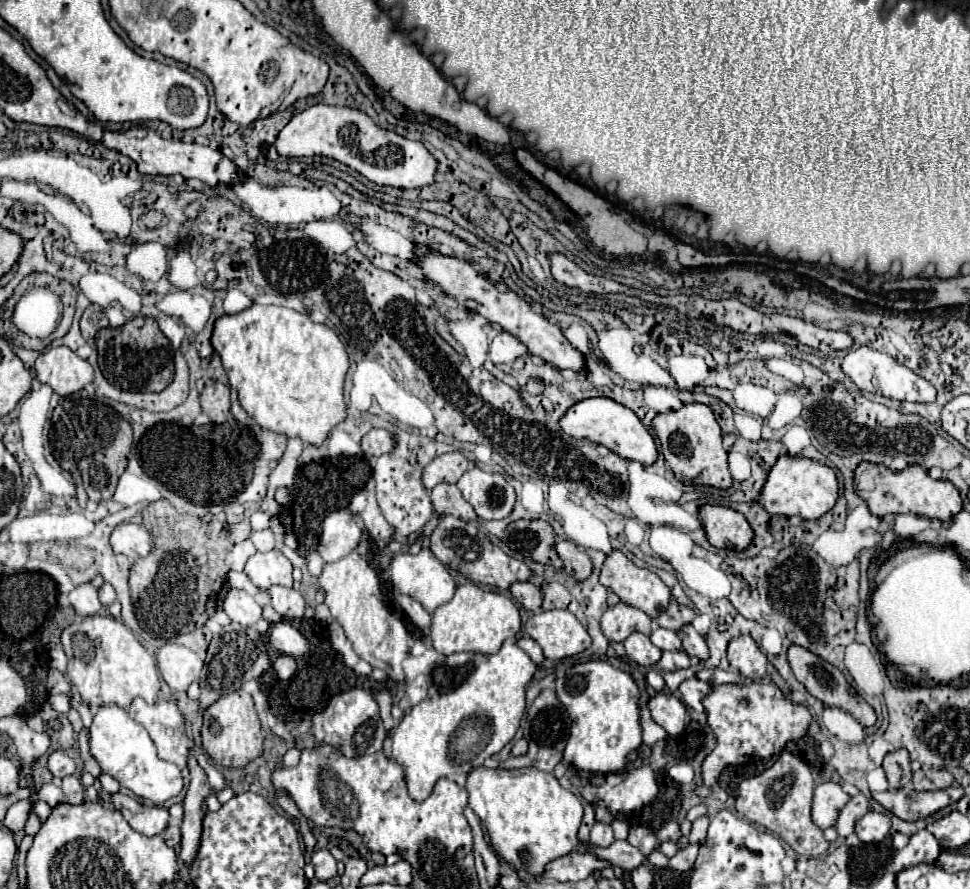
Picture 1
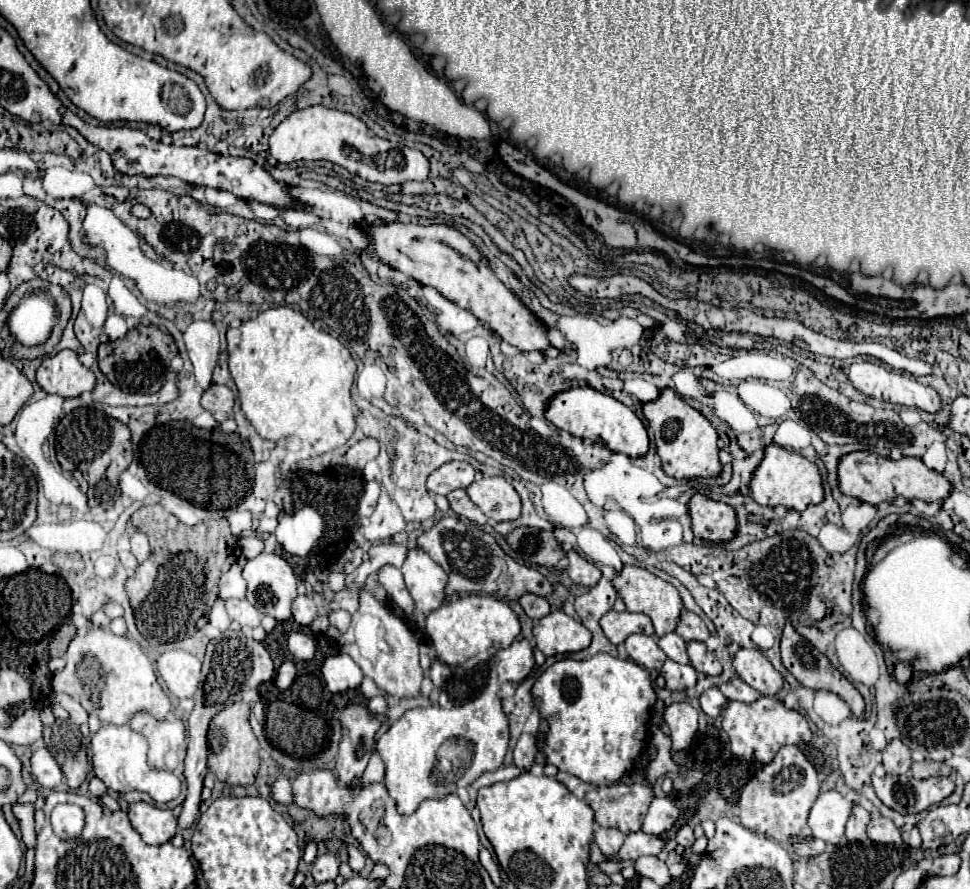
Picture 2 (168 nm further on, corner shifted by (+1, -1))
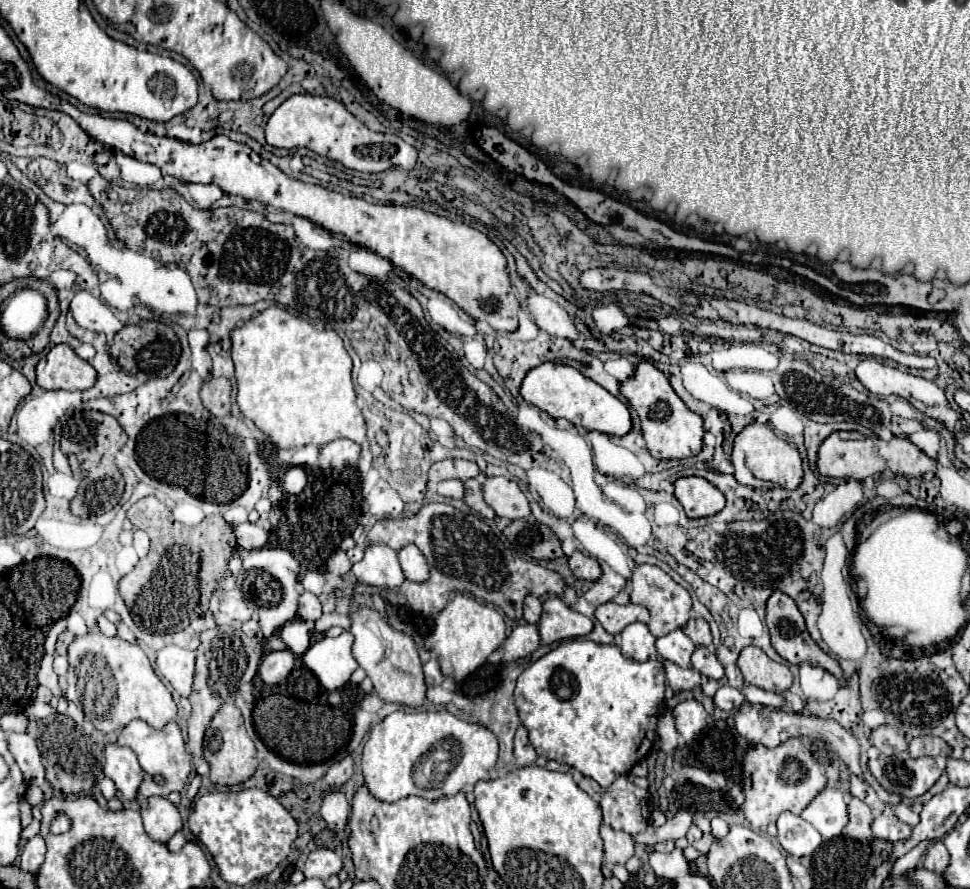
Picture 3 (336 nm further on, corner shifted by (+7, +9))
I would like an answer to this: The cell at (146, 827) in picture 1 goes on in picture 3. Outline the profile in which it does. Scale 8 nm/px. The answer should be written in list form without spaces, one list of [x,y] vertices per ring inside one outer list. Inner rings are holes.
[[[165,797],[141,799],[141,817],[147,835],[153,841],[167,843],[177,831],[183,829],[179,809]]]

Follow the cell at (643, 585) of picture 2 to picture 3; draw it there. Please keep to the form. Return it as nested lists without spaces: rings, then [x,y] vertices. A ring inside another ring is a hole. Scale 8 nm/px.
[[[639,565],[631,577],[631,589],[633,589],[631,603],[637,603],[637,605],[643,605],[649,609],[649,613],[651,613],[649,629],[655,637],[663,637],[663,635],[687,625],[687,621],[691,617],[691,595],[659,567]]]

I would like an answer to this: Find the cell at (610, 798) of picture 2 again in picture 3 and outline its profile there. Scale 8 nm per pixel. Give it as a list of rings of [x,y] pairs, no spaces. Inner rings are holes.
[[[547,761],[547,769],[571,773],[571,775],[575,777],[577,785],[579,785],[583,791],[587,791],[587,793],[601,805],[605,825],[609,825],[609,827],[613,827],[613,829],[617,829],[617,831],[625,831],[625,833],[629,833],[629,835],[639,835],[639,833],[643,833],[643,831],[647,829],[647,825],[649,825],[649,811],[647,811],[647,807],[645,807],[647,791],[641,789],[641,787],[637,787],[635,783],[631,783],[626,776],[622,775],[617,777],[611,787],[601,789],[591,777],[585,777],[585,775],[579,773],[575,767],[561,765],[561,763],[557,763],[557,761]]]

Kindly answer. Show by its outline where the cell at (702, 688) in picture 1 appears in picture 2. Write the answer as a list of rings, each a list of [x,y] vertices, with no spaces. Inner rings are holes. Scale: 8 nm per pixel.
[[[711,687],[707,691],[701,693],[699,697],[699,705],[701,705],[701,711],[709,717],[717,717],[721,713],[721,707],[727,703],[725,695],[717,689],[717,687]]]

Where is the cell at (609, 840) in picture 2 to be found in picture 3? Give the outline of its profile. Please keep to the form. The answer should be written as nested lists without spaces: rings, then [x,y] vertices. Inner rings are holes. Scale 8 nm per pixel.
[[[607,825],[601,827],[601,837],[605,841],[605,859],[609,863],[625,865],[635,855],[635,841],[629,833],[615,831]]]

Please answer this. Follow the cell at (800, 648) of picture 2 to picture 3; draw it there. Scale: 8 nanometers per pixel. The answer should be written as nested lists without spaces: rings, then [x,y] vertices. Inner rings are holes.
[[[775,589],[775,593],[771,593],[771,597],[767,599],[767,627],[769,627],[769,633],[771,633],[771,643],[773,643],[773,649],[785,659],[789,661],[791,665],[799,665],[803,661],[811,663],[811,665],[817,665],[817,667],[823,667],[827,669],[829,673],[833,673],[839,681],[843,681],[843,671],[839,667],[839,663],[827,655],[813,639],[811,635],[807,633],[807,627],[805,627],[805,621],[803,621],[803,615],[799,611],[799,607],[795,605],[795,601],[791,597],[787,597],[785,593],[779,593],[779,589]]]

